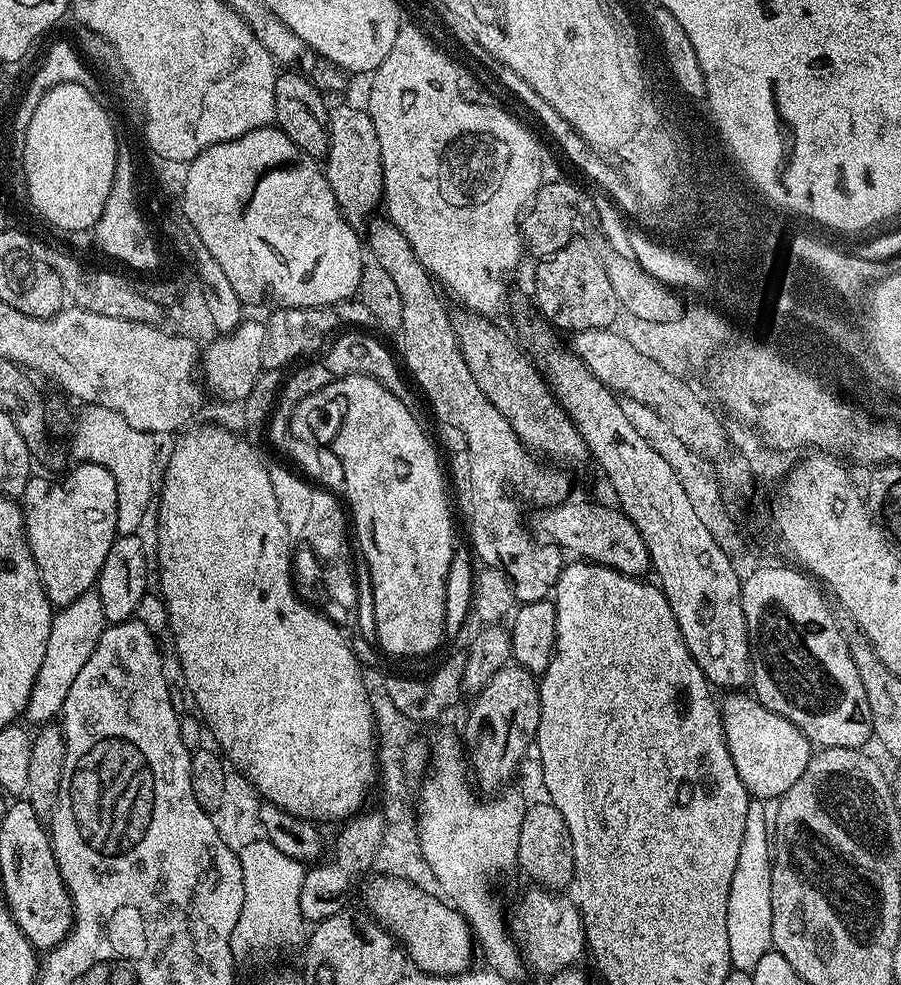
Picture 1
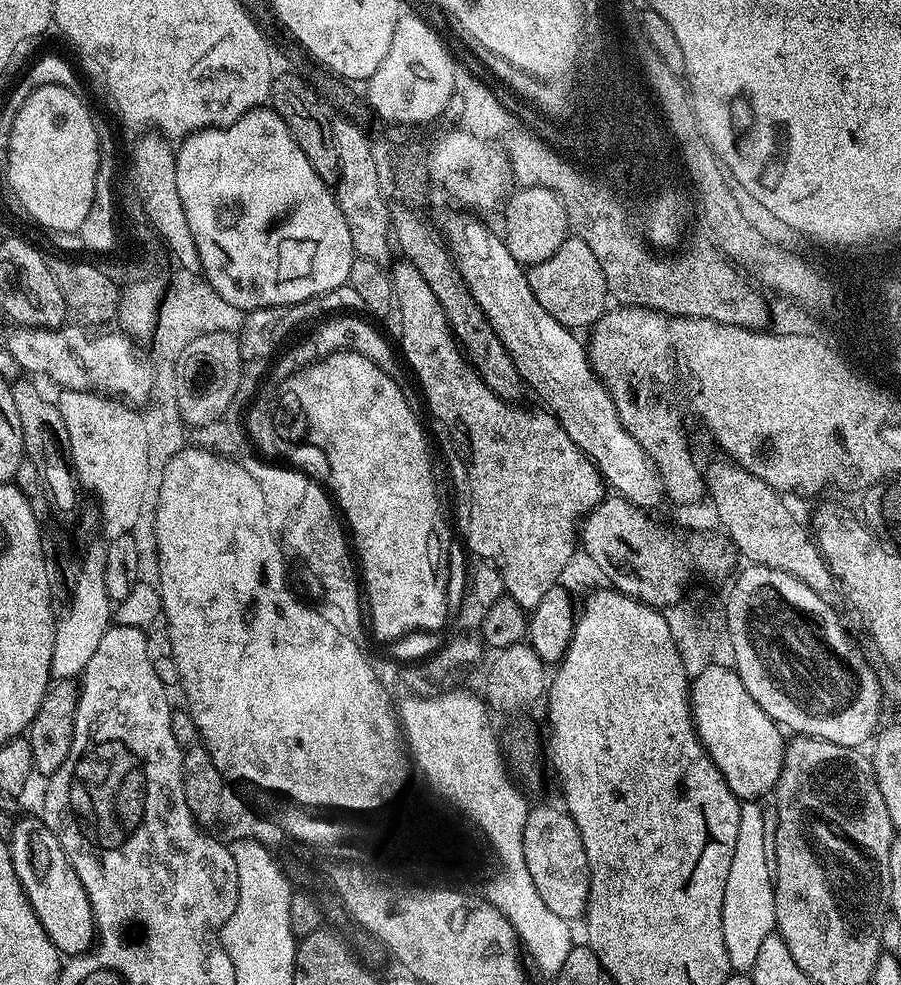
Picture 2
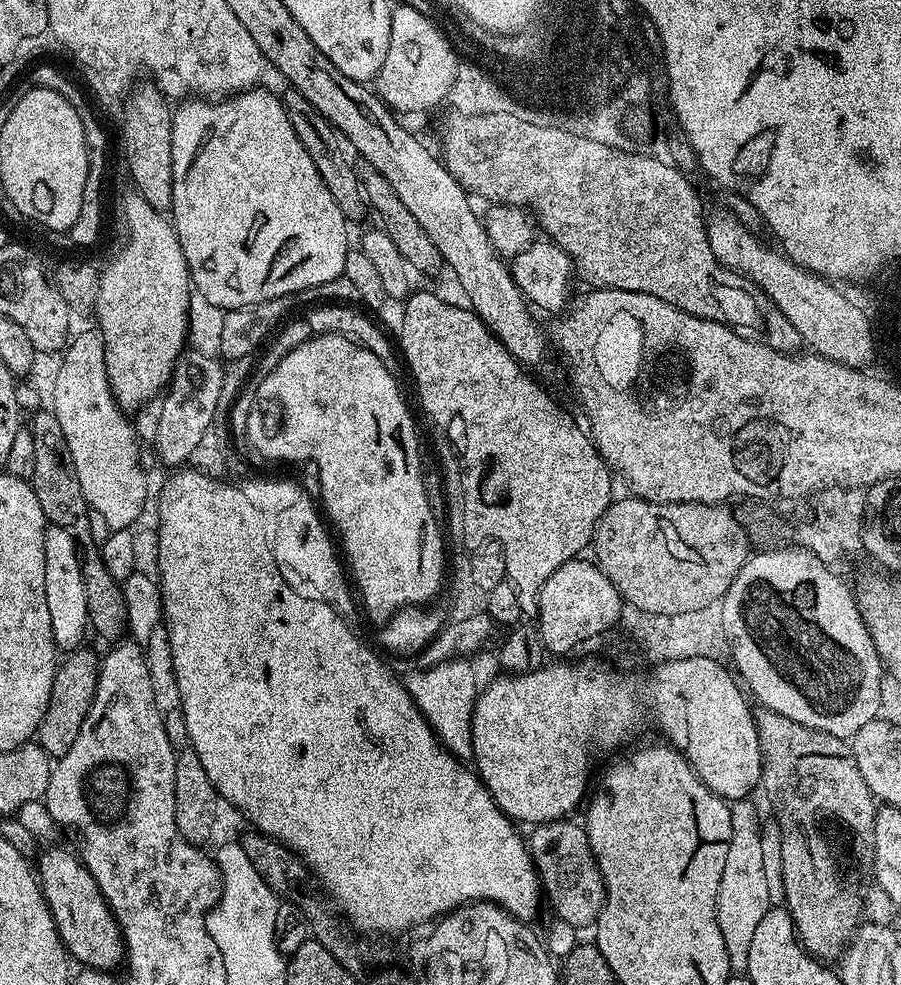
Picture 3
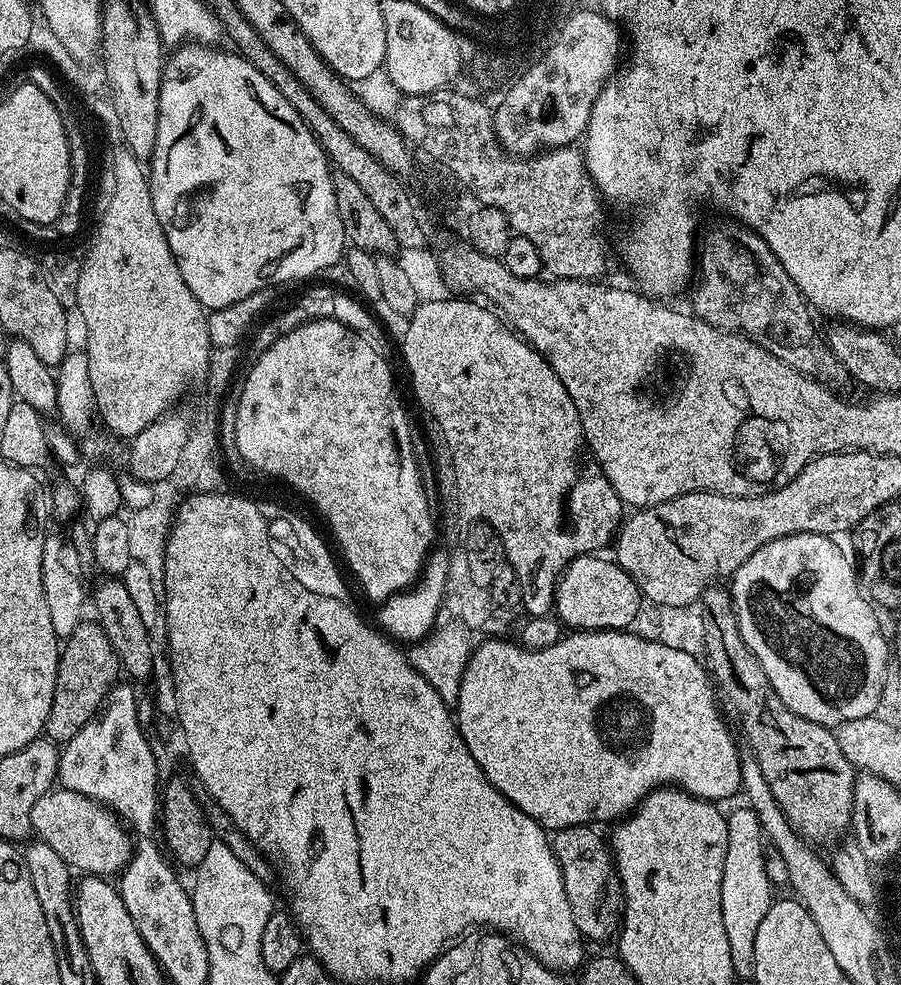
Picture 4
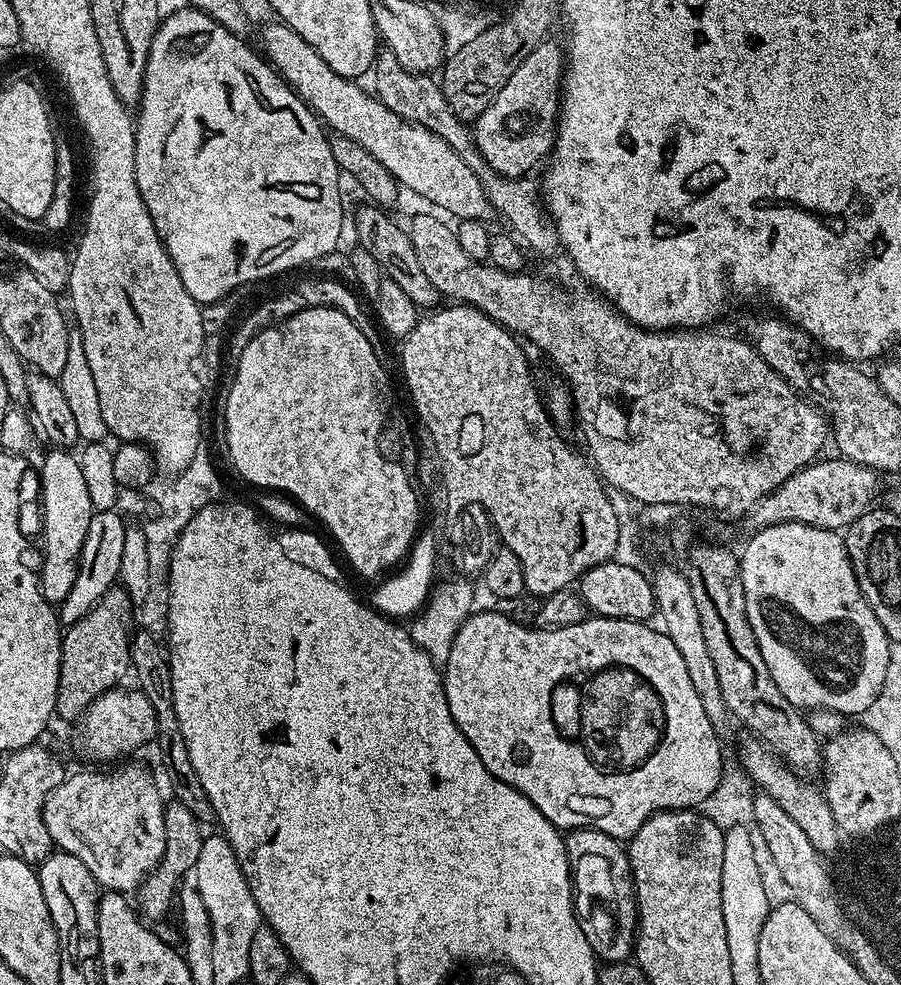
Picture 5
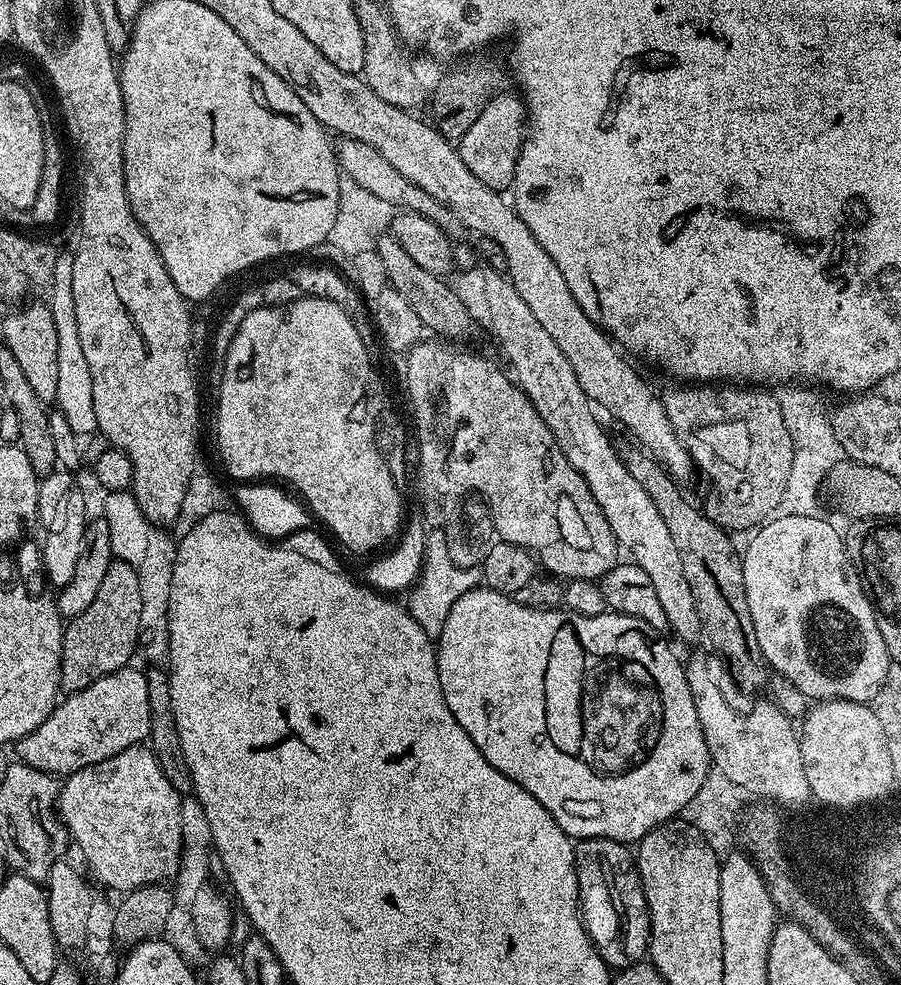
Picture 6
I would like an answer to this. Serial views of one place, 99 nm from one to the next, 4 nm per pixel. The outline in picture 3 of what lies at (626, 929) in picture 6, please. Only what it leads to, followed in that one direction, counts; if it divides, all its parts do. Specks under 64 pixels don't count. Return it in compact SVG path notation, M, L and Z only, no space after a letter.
M572 818L551 820L537 824L531 829L532 837L526 843L532 853L532 864L540 882L543 895L552 903L555 915L571 924L577 930L595 925L600 908L604 905L604 879L592 853L588 833L583 827L577 828Z

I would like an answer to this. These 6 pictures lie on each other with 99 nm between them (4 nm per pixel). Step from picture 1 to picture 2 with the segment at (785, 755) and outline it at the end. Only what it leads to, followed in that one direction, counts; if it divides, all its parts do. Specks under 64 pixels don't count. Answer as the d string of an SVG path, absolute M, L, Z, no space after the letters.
M711 663L701 667L695 673L690 684L690 699L692 701L692 720L696 723L696 733L704 743L704 749L710 754L714 766L726 778L730 790L741 802L756 802L773 791L784 769L784 753L786 751L786 736L779 724L750 698L750 690L742 686L742 678L736 673L735 667L727 668L721 664Z

